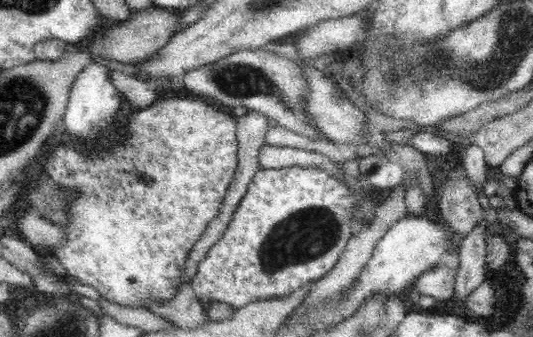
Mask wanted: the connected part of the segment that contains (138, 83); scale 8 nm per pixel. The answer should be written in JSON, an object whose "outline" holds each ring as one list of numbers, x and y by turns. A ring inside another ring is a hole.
{"outline":[[113,67,109,73,109,79,113,80,113,86,117,93,121,94,134,107,144,109,144,107,151,106,158,101,156,99,158,99,158,94,161,91,142,79,120,73]]}

